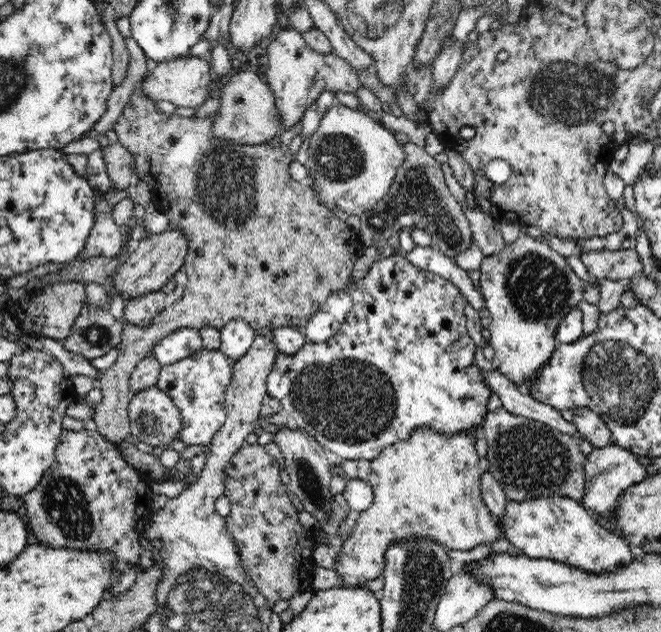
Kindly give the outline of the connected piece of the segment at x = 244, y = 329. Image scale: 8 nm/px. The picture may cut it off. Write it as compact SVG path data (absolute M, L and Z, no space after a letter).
M242 318L229 320L221 329L221 346L219 347L231 358L237 361L253 343L256 336L255 328Z

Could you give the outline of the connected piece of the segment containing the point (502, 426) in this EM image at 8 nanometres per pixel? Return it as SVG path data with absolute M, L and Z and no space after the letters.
M504 408L494 414L486 414L482 422L482 432L488 439L489 472L502 485L507 500L526 502L534 498L552 498L552 496L565 496L579 503L584 502L586 496L585 456L579 447L578 439L568 435L557 428L548 426L543 422L512 416Z

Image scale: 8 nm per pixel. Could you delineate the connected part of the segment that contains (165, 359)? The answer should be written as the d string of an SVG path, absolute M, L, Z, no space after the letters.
M192 327L179 328L161 338L147 356L162 365L172 364L186 358L191 352L203 347L200 331Z

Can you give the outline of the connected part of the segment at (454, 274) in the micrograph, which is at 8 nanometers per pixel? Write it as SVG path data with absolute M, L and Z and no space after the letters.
M416 246L410 252L407 252L405 257L413 266L434 272L436 275L445 278L445 280L454 283L474 310L480 311L486 308L483 292L474 285L469 274L460 269L454 263L454 260L450 259L435 246L424 248Z

